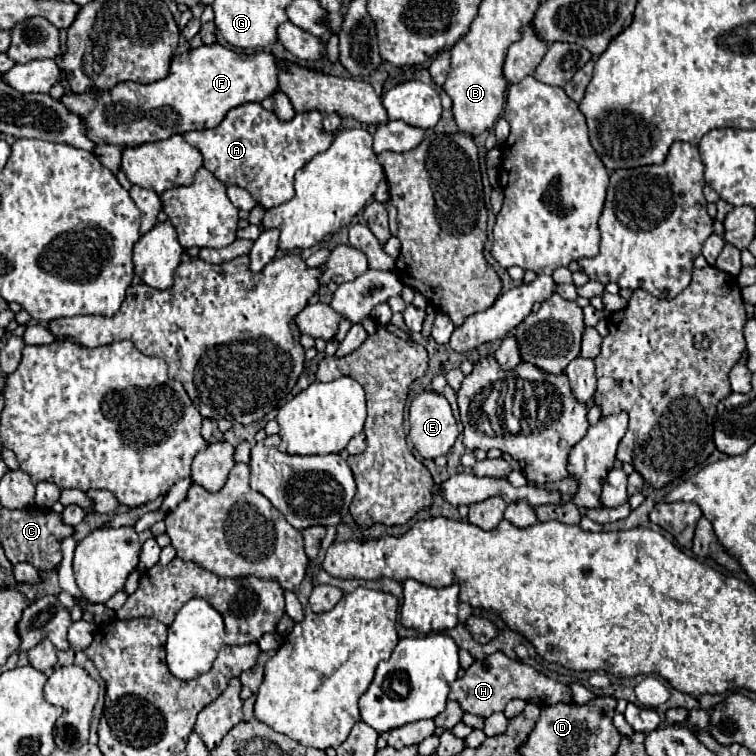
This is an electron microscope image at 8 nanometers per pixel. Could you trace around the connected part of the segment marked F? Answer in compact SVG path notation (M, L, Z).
M212 44L178 54L172 58L170 74L150 86L122 82L106 94L70 94L62 102L72 114L78 114L94 142L138 146L144 142L166 140L174 134L206 130L218 126L224 116L246 102L262 102L276 94L278 58L272 52L240 54L226 46Z

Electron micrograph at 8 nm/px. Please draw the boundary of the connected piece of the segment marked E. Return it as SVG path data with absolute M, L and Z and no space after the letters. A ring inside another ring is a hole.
M418 392L410 404L410 438L424 458L448 454L458 438L456 420L444 394Z

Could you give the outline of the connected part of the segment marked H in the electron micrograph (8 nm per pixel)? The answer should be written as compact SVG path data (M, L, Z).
M494 652L486 656L484 660L476 660L462 678L454 682L450 688L450 700L458 700L464 712L488 718L496 710L504 710L506 704L514 698L532 702L540 708L550 706L554 702L570 702L572 694L566 684L560 684L540 672L536 672L532 666L522 664L520 660L512 660L502 652Z

